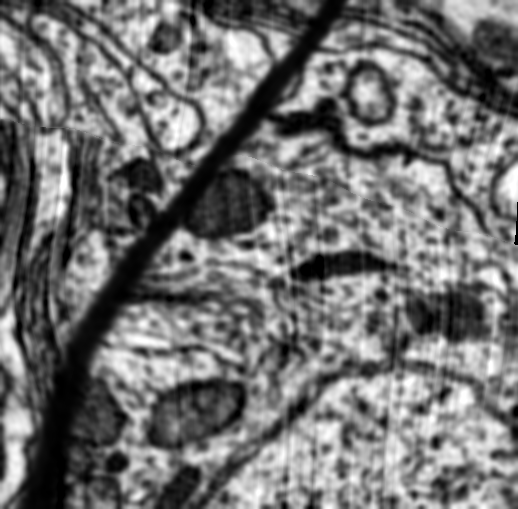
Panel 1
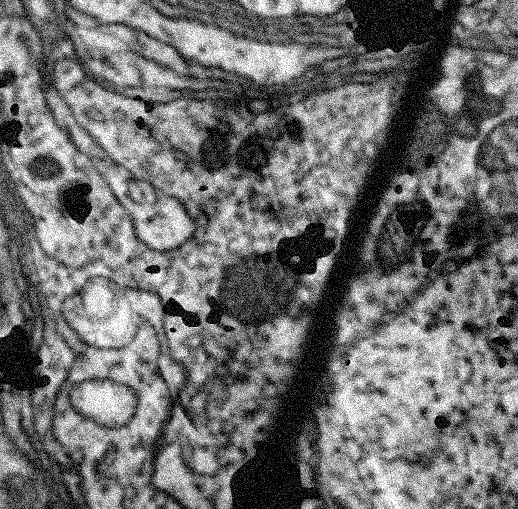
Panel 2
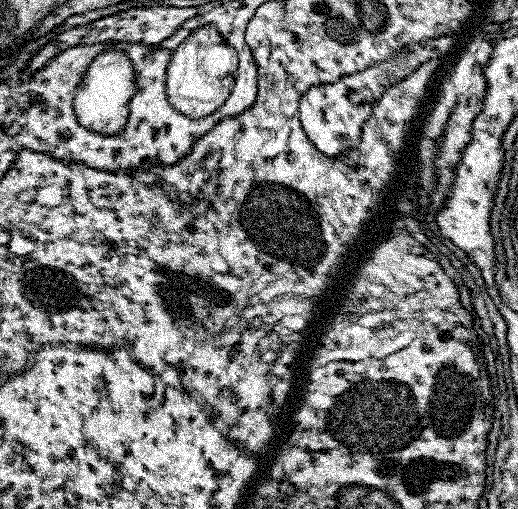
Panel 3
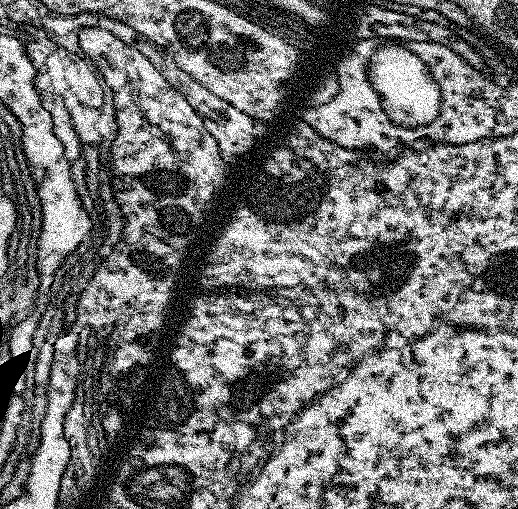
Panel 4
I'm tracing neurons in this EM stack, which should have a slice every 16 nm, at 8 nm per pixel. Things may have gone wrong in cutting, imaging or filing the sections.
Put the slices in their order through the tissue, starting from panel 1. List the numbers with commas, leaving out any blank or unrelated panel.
1, 2, 3, 4

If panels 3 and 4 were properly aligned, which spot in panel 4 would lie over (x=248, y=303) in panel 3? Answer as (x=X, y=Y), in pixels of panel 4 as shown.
(x=333, y=266)

